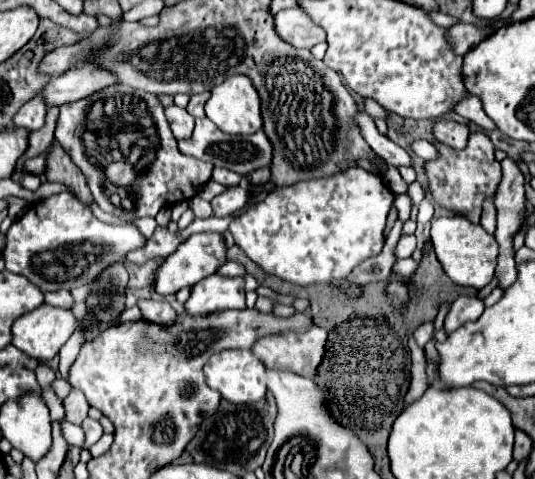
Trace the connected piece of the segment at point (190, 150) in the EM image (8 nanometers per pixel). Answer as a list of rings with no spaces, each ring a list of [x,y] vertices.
[[[199,118],[195,122],[193,136],[189,140],[179,140],[177,144],[183,154],[195,156],[199,160],[207,160],[221,168],[229,168],[241,176],[247,176],[249,172],[253,172],[257,168],[269,166],[271,158],[273,158],[271,140],[267,138],[267,134],[263,130],[259,130],[259,134],[249,134],[249,136],[231,136],[231,134],[221,132],[209,118]]]

